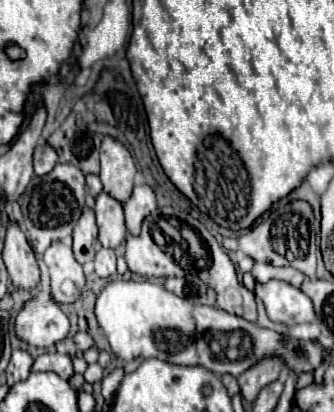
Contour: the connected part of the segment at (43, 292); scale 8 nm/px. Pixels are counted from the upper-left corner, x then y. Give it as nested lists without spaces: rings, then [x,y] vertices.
[[[42,277],[36,299],[26,303],[16,317],[16,333],[30,345],[52,349],[68,337],[68,331],[68,317],[50,301],[50,279]]]

